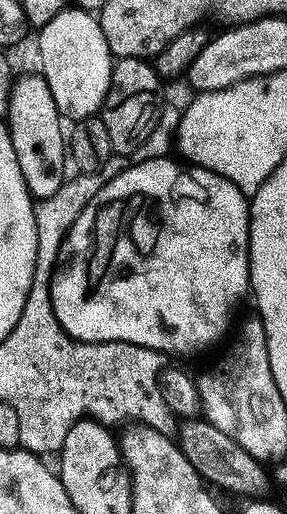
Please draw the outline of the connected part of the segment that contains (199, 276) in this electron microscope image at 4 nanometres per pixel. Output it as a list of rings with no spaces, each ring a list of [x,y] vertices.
[[[163,157],[151,159],[149,162],[133,165],[121,175],[111,180],[109,184],[95,196],[95,200],[91,200],[91,204],[87,204],[85,211],[79,216],[79,220],[75,220],[75,224],[68,227],[65,243],[61,246],[59,252],[59,260],[57,261],[57,269],[53,272],[53,286],[49,289],[51,292],[51,300],[53,301],[53,314],[59,320],[62,330],[69,335],[75,342],[126,342],[127,344],[135,344],[142,346],[148,350],[155,350],[162,356],[174,354],[177,358],[189,358],[192,354],[201,354],[204,350],[212,348],[216,342],[221,342],[225,338],[225,333],[229,330],[229,325],[233,322],[233,313],[241,306],[241,301],[244,300],[245,294],[250,293],[251,283],[249,281],[249,220],[251,217],[251,202],[243,192],[239,192],[239,188],[235,184],[231,184],[231,180],[223,180],[223,176],[219,176],[215,172],[207,172],[198,166],[190,166],[184,161],[176,160],[172,162],[172,157]]]

